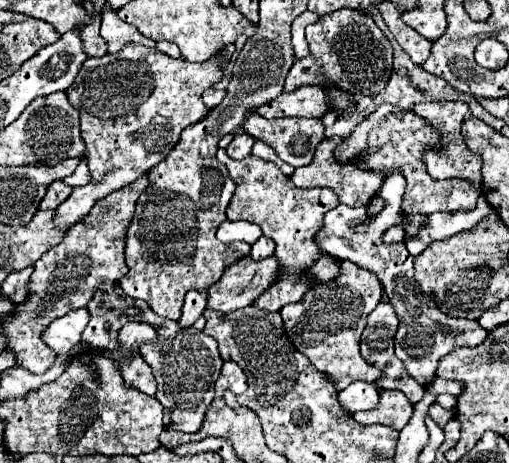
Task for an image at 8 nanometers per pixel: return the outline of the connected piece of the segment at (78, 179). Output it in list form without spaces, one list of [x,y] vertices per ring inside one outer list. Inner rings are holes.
[[[80,159],[80,165],[76,167],[76,171],[68,177],[64,177],[64,183],[70,187],[78,187],[78,185],[86,185],[90,183],[90,171],[88,171],[88,161]]]

